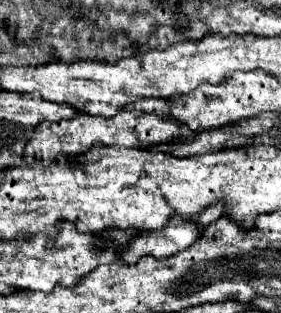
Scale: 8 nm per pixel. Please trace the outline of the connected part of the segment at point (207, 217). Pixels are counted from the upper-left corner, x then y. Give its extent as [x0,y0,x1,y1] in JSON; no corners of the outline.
[199,207,223,229]

